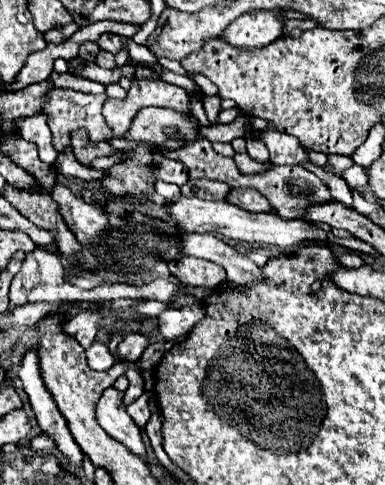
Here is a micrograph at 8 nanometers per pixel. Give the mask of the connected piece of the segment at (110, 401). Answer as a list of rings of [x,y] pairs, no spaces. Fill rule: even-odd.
[[[113,386],[103,390],[103,396],[97,404],[97,420],[103,426],[103,430],[107,430],[109,436],[121,442],[131,454],[139,456],[143,462],[149,462],[149,454],[141,440],[139,426],[125,412],[123,392],[119,392]]]

